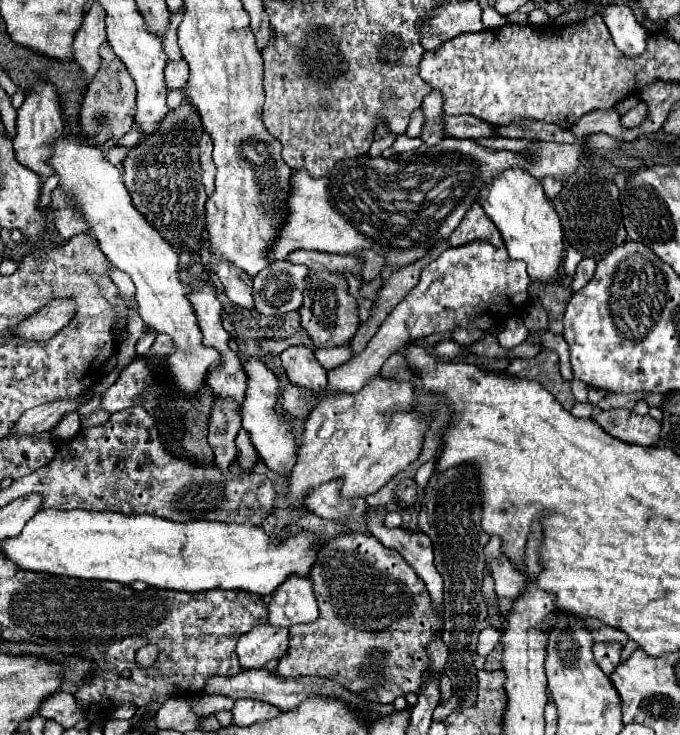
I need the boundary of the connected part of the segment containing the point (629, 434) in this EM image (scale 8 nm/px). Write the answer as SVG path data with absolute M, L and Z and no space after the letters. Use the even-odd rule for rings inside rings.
M609 410L599 412L595 422L611 436L621 436L623 442L639 444L639 446L653 446L659 440L661 424L653 420L649 414L637 416L631 410Z

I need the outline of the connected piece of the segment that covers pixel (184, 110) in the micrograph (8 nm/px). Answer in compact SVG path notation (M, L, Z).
M191 102L171 110L161 128L153 136L145 136L145 144L129 148L121 174L131 194L133 206L149 220L149 224L169 242L177 252L201 252L201 234L205 230L205 202L207 194L201 184L199 164L199 138L205 132L197 108Z

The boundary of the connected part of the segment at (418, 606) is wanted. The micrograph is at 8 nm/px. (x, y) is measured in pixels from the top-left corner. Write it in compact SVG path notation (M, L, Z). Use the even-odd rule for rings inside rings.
M341 532L319 548L309 578L315 586L319 618L311 624L289 628L289 650L279 660L275 674L281 678L321 676L339 680L351 692L379 704L391 704L407 692L419 692L423 674L429 668L427 646L437 630L437 618L425 584L405 558L397 550L385 548L371 534Z

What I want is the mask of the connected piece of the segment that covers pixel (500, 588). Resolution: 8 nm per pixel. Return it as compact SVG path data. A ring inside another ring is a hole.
M501 556L497 562L493 562L489 566L489 572L495 580L495 592L499 598L517 600L529 584L527 578L523 574L519 574L505 556Z

